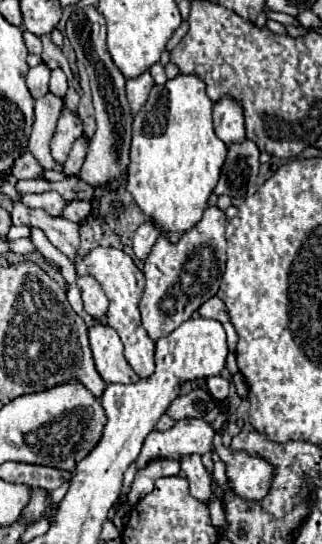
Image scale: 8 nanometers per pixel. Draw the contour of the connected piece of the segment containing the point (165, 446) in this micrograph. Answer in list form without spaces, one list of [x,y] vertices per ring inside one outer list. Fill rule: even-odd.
[[[186,418],[178,420],[170,430],[166,432],[150,432],[142,452],[136,460],[138,468],[146,466],[152,458],[158,456],[174,456],[176,460],[186,454],[206,454],[212,450],[212,438],[214,428],[204,418]]]

